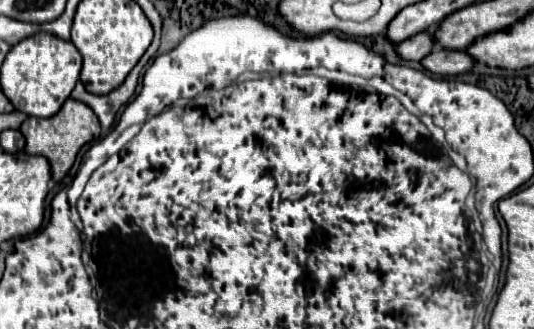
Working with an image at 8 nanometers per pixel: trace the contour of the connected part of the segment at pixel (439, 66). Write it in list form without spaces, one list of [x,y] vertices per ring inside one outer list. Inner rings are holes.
[[[433,47],[433,51],[421,61],[421,65],[433,75],[451,77],[469,71],[475,61],[465,51],[447,51],[441,47]]]

